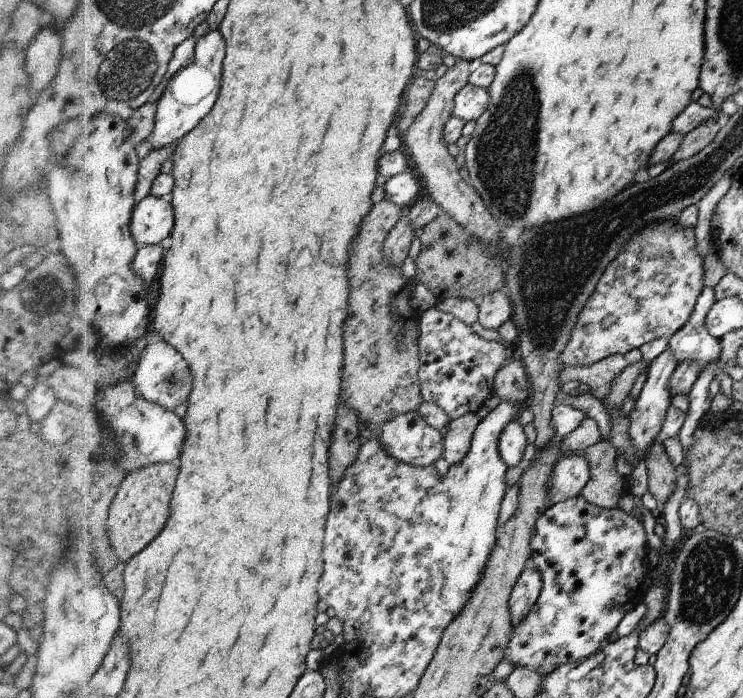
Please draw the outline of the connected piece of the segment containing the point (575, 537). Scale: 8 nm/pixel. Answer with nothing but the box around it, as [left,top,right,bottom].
[506,496,654,672]

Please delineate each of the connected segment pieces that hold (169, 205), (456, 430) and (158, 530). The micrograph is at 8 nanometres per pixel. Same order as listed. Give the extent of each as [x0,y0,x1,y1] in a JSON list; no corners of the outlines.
[[133,194,176,249],[444,414,480,464],[108,463,180,564]]

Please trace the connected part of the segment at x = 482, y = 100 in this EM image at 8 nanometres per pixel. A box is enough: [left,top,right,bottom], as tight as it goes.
[452,81,488,123]

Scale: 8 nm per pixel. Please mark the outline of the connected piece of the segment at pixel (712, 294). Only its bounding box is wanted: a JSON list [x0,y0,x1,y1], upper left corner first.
[668,286,720,372]

